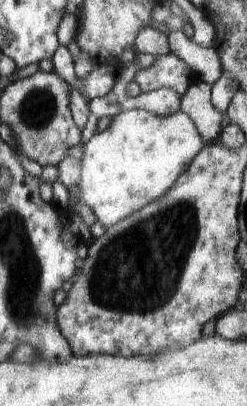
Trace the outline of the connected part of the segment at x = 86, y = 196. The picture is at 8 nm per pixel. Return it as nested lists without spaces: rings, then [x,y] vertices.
[[[142,109],[121,112],[113,116],[109,128],[104,132],[97,132],[83,145],[85,150],[80,158],[80,178],[72,196],[79,203],[85,204],[105,229],[110,228],[119,220],[143,209],[149,202],[163,197],[175,185],[177,178],[187,171],[204,144],[195,124],[183,112],[178,111],[167,117],[159,117]]]

